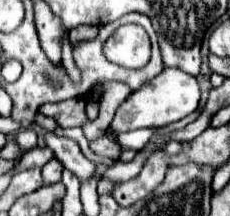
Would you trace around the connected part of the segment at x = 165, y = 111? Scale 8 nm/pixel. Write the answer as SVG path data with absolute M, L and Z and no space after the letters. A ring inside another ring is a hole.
M166 67L156 79L150 79L144 83L140 89L132 91L128 99L116 109L114 119L110 123L112 133L124 133L124 131L134 131L134 129L144 129L144 127L164 127L168 123L180 121L186 115L194 113L200 101L200 87L196 77L180 71L180 69L170 69Z

